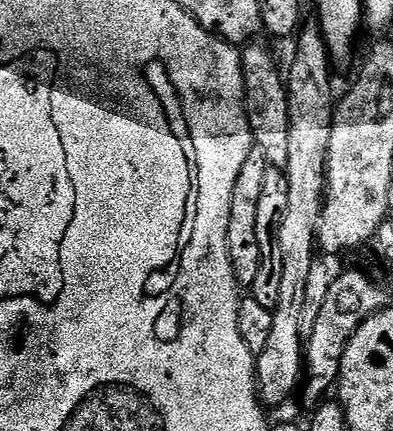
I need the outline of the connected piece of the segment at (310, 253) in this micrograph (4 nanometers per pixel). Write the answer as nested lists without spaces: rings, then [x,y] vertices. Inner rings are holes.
[[[305,23],[295,37],[296,53],[292,56],[292,65],[286,68],[288,86],[288,105],[290,106],[290,162],[287,166],[290,194],[286,205],[286,218],[282,218],[282,282],[278,293],[278,306],[272,309],[272,325],[270,339],[266,342],[266,350],[256,356],[256,395],[265,409],[276,408],[292,391],[297,391],[302,380],[304,367],[303,351],[306,337],[302,334],[302,309],[306,299],[306,281],[310,274],[310,266],[318,255],[318,229],[320,216],[324,213],[326,195],[326,173],[328,171],[328,147],[330,146],[330,130],[334,115],[334,96],[332,100],[332,71],[328,47],[320,32],[319,23]]]

